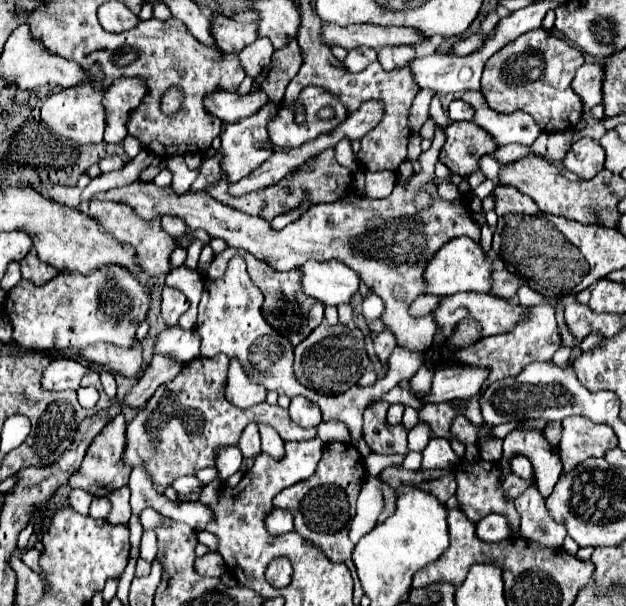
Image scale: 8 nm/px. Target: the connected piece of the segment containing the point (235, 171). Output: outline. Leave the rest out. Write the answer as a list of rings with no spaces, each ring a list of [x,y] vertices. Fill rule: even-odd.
[[[266,102],[254,116],[246,118],[246,120],[240,120],[240,122],[234,122],[234,124],[228,124],[222,134],[220,134],[220,168],[222,172],[226,174],[228,182],[238,182],[240,178],[248,176],[250,170],[258,168],[258,164],[262,164],[264,160],[270,158],[272,150],[270,148],[264,148],[264,150],[256,150],[254,148],[254,142],[260,140],[260,142],[270,142],[268,136],[266,136],[266,120],[270,120],[270,116],[278,110],[278,104],[270,104]]]

